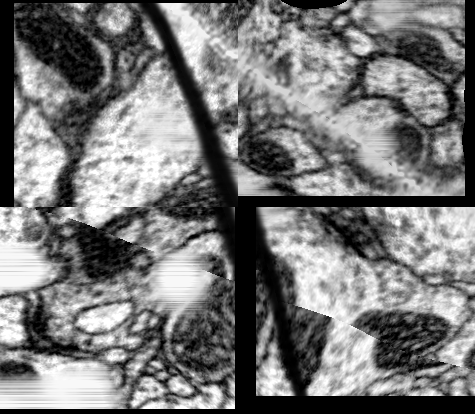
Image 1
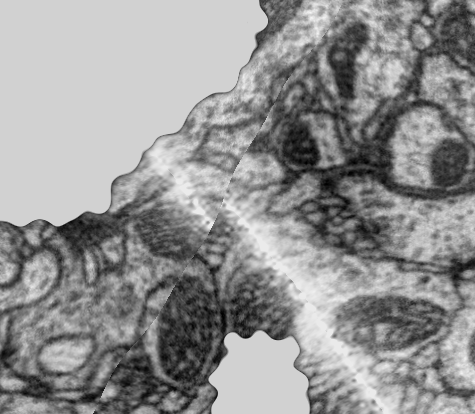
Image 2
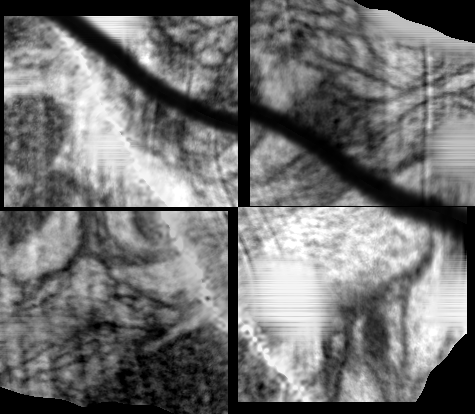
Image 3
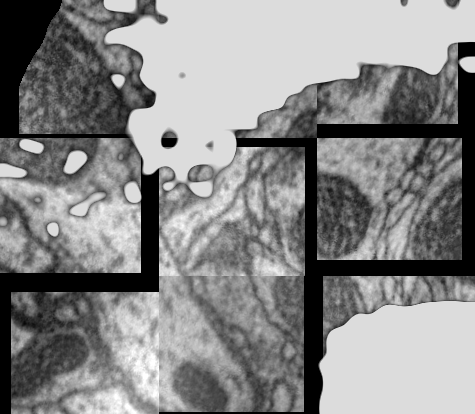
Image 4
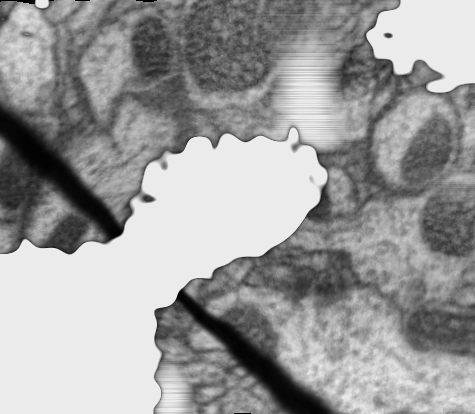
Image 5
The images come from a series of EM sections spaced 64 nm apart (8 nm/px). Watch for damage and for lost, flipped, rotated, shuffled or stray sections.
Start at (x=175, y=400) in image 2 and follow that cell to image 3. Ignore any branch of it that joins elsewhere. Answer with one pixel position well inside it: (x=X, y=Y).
(x=334, y=47)

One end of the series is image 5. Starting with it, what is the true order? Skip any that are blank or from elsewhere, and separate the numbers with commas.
5, 3, 4, 1, 2

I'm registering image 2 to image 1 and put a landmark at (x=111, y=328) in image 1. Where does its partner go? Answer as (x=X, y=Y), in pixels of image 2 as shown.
(x=75, y=367)

